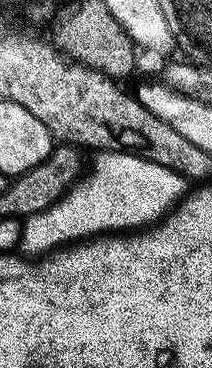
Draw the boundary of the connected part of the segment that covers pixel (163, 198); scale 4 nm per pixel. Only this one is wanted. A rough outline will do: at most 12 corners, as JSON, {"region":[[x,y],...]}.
{"region":[[102,152],[25,219],[23,255],[145,232],[187,197],[160,164]]}

